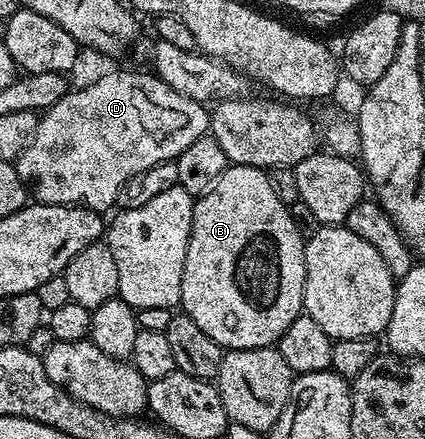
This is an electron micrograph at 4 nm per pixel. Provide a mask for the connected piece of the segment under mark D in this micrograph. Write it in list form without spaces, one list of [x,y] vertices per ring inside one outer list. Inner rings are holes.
[[[113,71],[105,75],[104,79],[97,80],[90,87],[84,87],[83,89],[71,88],[54,106],[45,110],[38,118],[38,126],[34,132],[34,138],[31,139],[26,150],[18,157],[16,168],[23,181],[32,186],[33,196],[35,193],[38,196],[35,198],[43,205],[81,205],[83,209],[95,211],[113,210],[116,206],[116,195],[120,191],[120,187],[124,187],[124,183],[128,179],[132,179],[138,173],[148,171],[165,161],[174,161],[182,154],[184,147],[196,143],[196,139],[207,136],[209,128],[210,113],[207,106],[201,101],[192,100],[188,95],[180,95],[180,91],[168,87],[168,83],[161,81],[153,72],[119,73],[119,71]]]

